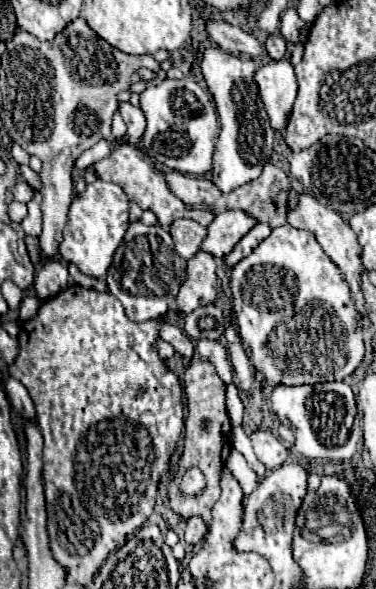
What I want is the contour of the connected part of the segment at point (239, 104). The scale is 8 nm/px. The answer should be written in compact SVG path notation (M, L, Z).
M211 47L205 51L201 69L221 119L221 133L215 145L211 181L221 193L229 193L261 175L265 163L269 163L269 157L273 153L275 131L269 125L269 115L253 81L255 73L253 61L243 61L237 55Z

